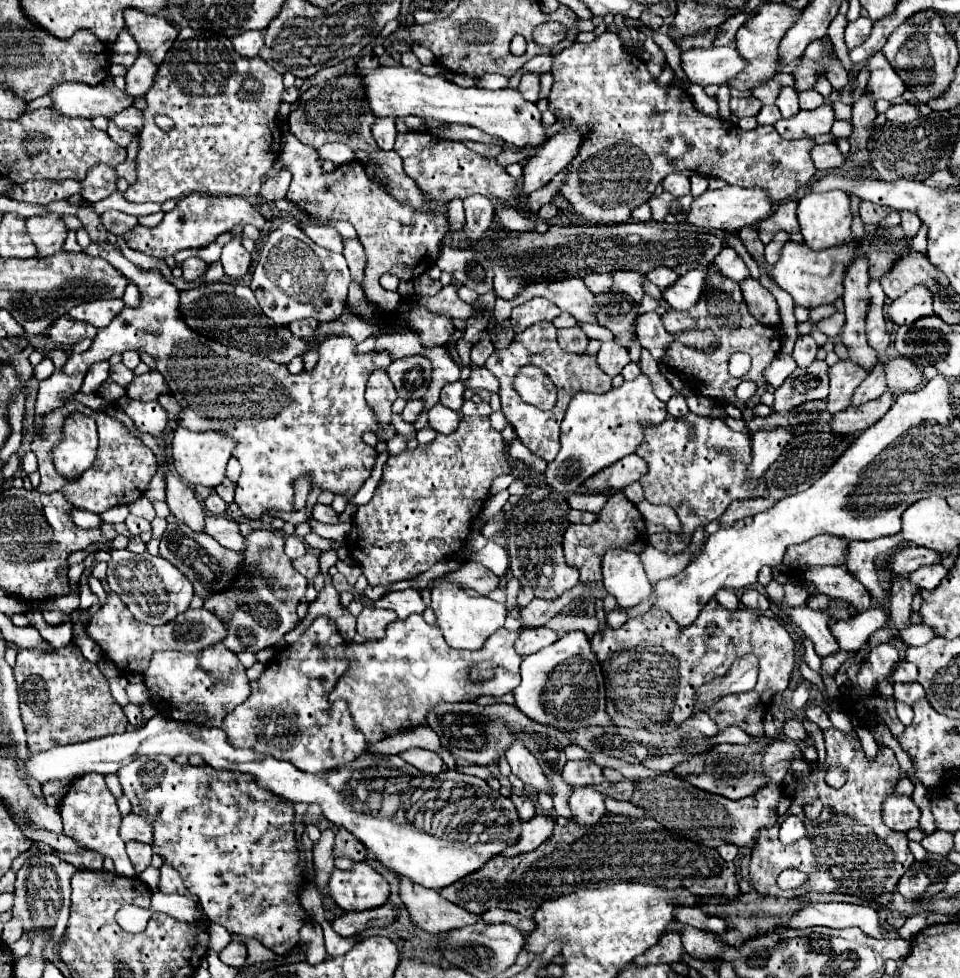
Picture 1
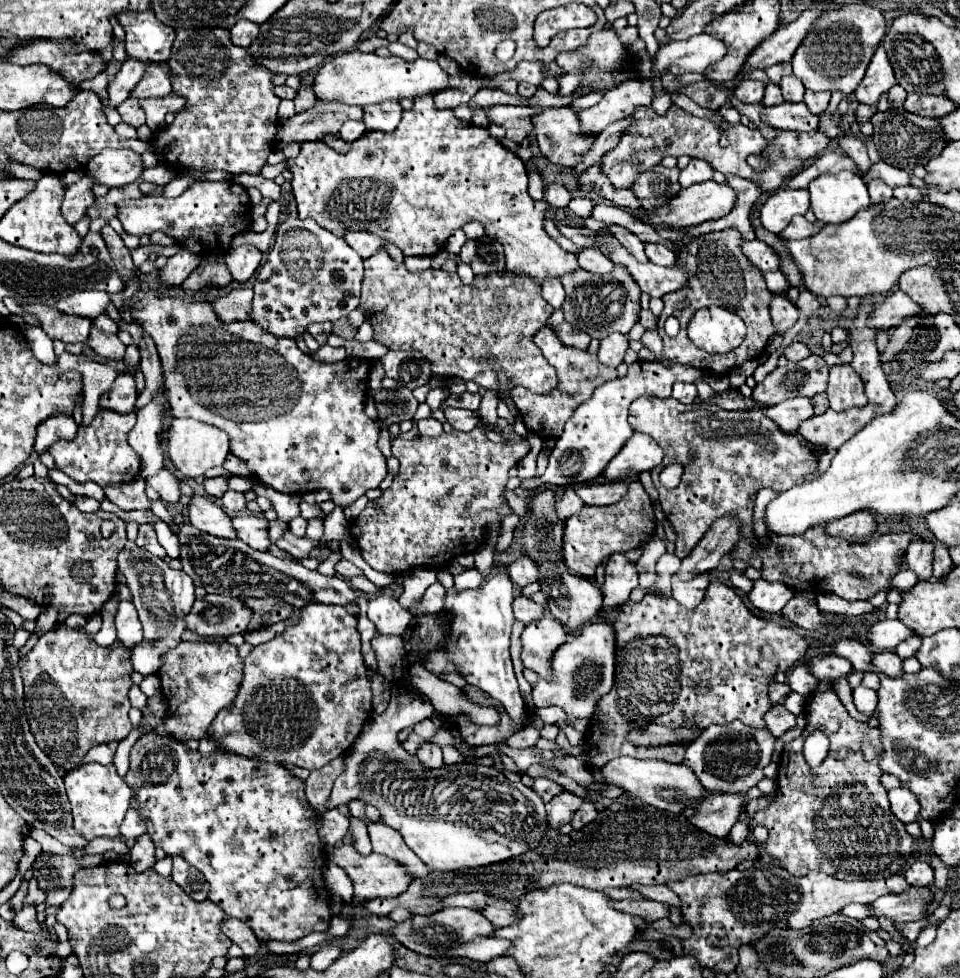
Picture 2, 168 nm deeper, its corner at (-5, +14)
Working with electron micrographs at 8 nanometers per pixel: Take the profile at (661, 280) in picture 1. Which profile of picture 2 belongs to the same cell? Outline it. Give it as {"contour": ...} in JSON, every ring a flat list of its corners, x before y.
{"contour":[[645,244,647,258,659,266,673,266,677,262,677,254,663,244]]}

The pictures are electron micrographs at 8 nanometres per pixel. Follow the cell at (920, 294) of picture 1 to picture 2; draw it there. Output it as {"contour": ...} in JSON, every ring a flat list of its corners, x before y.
{"contour":[[903,290,889,294,871,314,871,328,893,328,911,316,921,314,921,306,913,302]]}

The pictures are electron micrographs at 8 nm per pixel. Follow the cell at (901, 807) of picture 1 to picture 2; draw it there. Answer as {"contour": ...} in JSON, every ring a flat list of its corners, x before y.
{"contour":[[905,786,891,788,889,790,889,802,891,802,893,814,903,824,915,822,919,818,919,800,915,798,915,794,909,788,905,788]]}

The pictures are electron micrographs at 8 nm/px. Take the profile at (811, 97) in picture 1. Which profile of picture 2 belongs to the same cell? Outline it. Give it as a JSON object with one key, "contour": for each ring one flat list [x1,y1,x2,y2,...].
{"contour":[[811,90,805,92,805,104,815,114,823,114,825,112,825,108,829,104,829,98,831,98,831,92,811,92]]}

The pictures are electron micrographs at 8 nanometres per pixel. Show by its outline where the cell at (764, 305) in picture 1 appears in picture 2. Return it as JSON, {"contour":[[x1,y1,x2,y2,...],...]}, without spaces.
{"contour":[[773,294,769,310,771,310,771,318,775,322,777,334,783,334,785,330,789,330,795,324,795,320,799,318,799,310,795,308,793,302,787,300,785,294]]}

